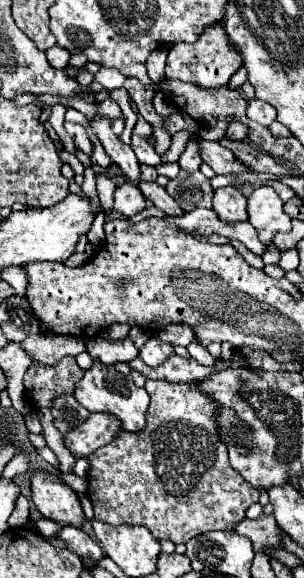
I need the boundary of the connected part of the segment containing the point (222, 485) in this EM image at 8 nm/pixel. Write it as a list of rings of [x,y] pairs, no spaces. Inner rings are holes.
[[[147,380],[145,390],[151,396],[145,428],[139,432],[123,430],[89,456],[87,496],[93,502],[95,518],[111,526],[145,526],[157,540],[171,540],[173,544],[185,544],[209,530],[233,530],[233,526],[245,518],[245,510],[259,502],[259,488],[247,484],[243,476],[229,466],[227,446],[219,438],[215,420],[221,406],[199,388],[199,380]]]

